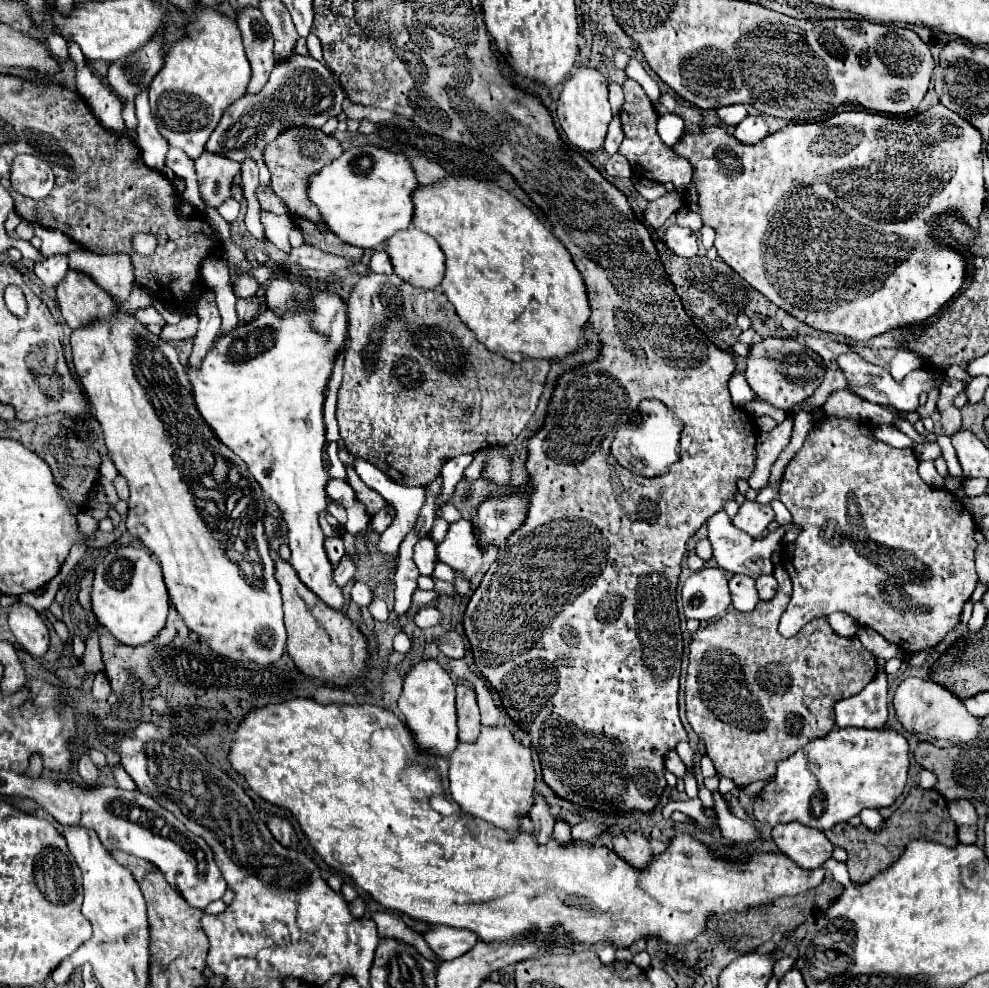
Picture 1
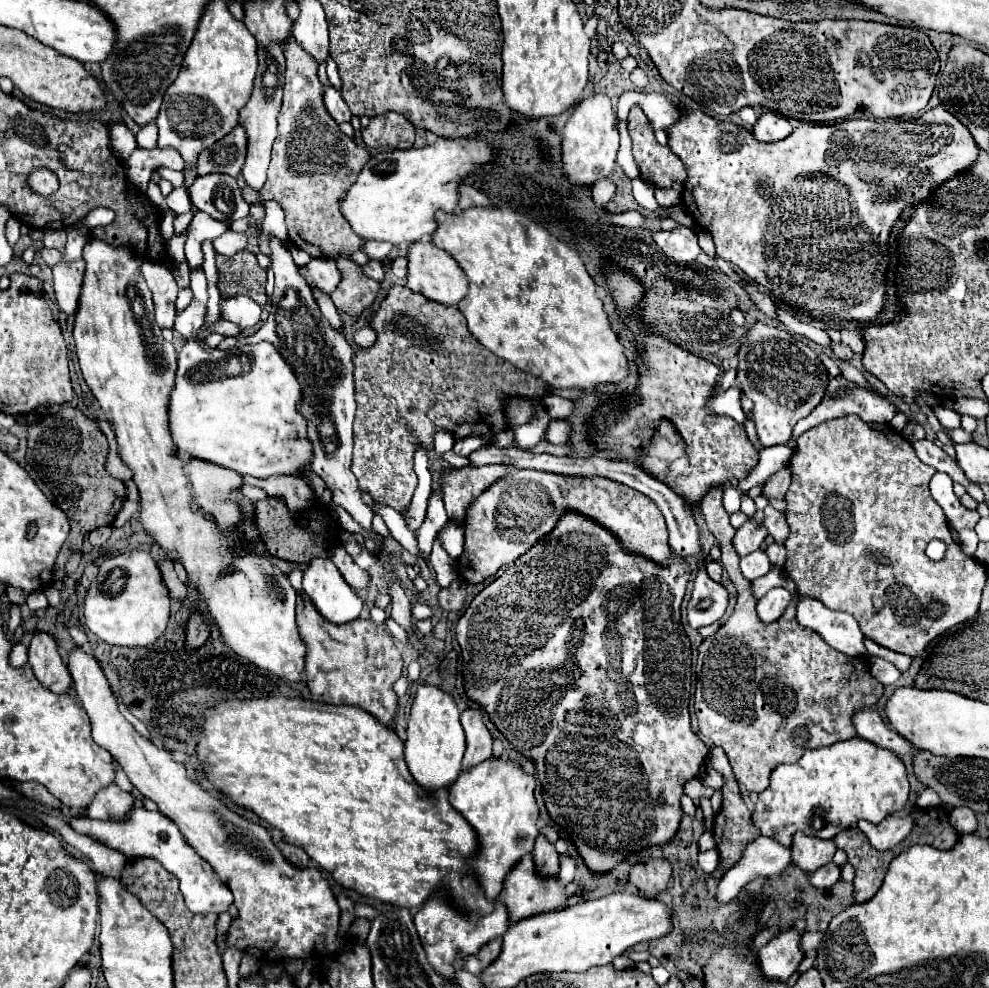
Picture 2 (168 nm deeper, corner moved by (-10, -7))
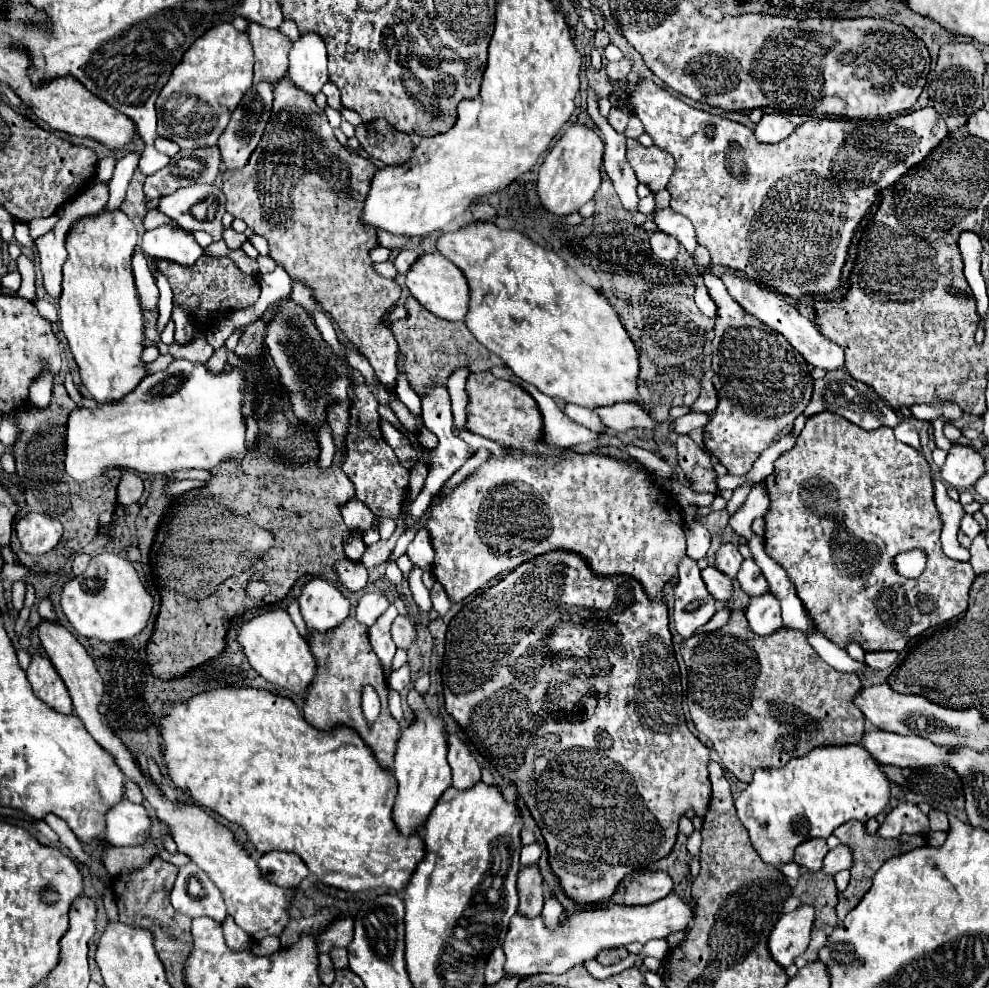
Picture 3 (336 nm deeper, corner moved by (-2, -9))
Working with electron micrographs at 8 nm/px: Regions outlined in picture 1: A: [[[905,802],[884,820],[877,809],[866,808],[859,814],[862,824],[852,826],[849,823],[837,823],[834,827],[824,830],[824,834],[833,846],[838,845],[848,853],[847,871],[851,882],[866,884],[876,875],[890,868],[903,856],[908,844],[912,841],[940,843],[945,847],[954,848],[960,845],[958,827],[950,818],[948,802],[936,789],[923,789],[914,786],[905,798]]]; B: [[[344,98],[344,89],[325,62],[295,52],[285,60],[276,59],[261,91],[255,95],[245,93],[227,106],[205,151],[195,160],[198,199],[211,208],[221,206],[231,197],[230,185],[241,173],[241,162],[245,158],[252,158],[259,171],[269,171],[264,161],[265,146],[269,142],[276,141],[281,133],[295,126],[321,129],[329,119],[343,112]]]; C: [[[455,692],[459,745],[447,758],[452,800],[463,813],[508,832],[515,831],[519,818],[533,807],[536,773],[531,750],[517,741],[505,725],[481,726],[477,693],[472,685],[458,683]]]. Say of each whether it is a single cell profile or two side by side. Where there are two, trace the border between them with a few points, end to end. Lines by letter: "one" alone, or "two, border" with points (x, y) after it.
A: two, border (885, 820), (877, 830), (872, 830), (861, 824)
B: two, border (205, 150), (207, 149), (218, 155), (223, 155), (240, 162)
C: two, border (481, 726), (479, 734), (474, 740), (459, 742)

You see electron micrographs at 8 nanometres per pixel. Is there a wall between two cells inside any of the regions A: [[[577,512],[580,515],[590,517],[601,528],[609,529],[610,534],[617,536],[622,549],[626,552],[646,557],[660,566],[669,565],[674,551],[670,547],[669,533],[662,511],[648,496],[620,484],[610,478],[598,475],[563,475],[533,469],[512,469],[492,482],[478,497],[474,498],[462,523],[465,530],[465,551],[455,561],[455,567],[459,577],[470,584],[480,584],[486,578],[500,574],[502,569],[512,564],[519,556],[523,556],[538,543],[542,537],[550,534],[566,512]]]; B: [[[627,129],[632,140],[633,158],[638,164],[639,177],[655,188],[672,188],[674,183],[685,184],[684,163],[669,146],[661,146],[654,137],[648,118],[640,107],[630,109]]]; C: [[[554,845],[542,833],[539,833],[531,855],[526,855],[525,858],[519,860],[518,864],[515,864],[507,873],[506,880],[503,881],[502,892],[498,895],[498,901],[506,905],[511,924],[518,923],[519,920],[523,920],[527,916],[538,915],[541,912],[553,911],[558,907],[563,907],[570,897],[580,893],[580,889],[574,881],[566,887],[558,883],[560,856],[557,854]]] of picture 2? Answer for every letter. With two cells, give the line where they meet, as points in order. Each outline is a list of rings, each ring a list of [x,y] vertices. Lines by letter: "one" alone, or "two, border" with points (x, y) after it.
A: one
B: one
C: two, border (531, 854), (532, 863), (538, 874), (546, 878), (556, 877)

